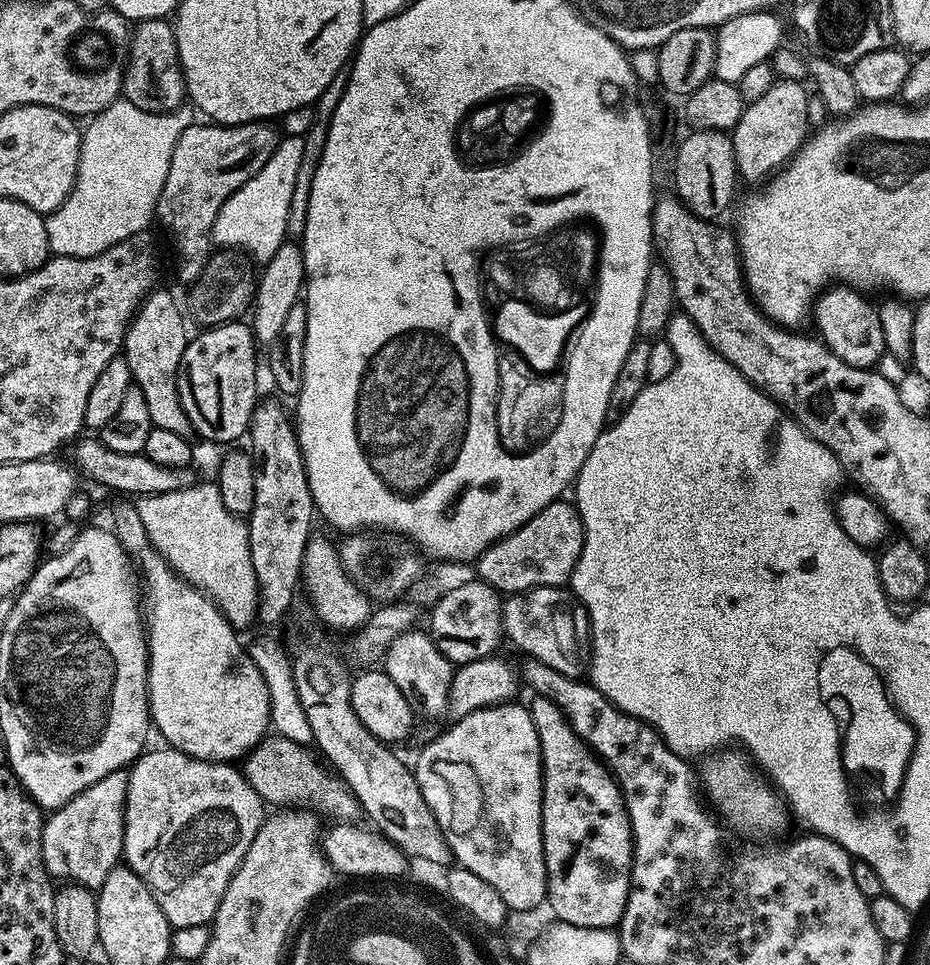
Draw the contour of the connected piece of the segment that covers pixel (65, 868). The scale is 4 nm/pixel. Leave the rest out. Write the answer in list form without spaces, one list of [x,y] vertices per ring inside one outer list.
[[[127,771],[112,772],[96,784],[77,794],[69,804],[64,804],[51,813],[42,824],[42,855],[47,871],[68,872],[69,881],[99,890],[113,868],[121,863],[120,851],[124,848],[124,803],[128,800],[130,776]]]

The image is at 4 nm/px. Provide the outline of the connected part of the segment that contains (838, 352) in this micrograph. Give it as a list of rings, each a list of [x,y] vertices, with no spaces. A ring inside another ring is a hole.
[[[836,286],[819,297],[814,308],[814,320],[820,326],[820,337],[828,351],[843,364],[872,370],[886,355],[880,313],[863,300],[859,291],[848,286]]]

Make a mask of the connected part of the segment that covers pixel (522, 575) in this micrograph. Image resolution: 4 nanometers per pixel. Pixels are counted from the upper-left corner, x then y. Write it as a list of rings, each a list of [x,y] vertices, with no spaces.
[[[563,503],[549,504],[547,509],[539,513],[522,531],[513,533],[499,544],[493,544],[488,548],[478,558],[479,579],[501,594],[523,594],[531,592],[533,588],[555,588],[567,585],[584,549],[584,523],[580,521],[580,513],[571,503]]]

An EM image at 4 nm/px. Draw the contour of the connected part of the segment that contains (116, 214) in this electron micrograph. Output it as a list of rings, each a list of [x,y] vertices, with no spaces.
[[[117,98],[108,108],[91,117],[92,125],[82,132],[80,161],[76,181],[60,208],[47,213],[44,225],[48,235],[48,251],[53,257],[89,260],[114,246],[131,241],[147,226],[158,212],[160,195],[170,170],[170,158],[178,138],[185,132],[194,116],[183,110],[152,113],[140,110],[125,98]]]

